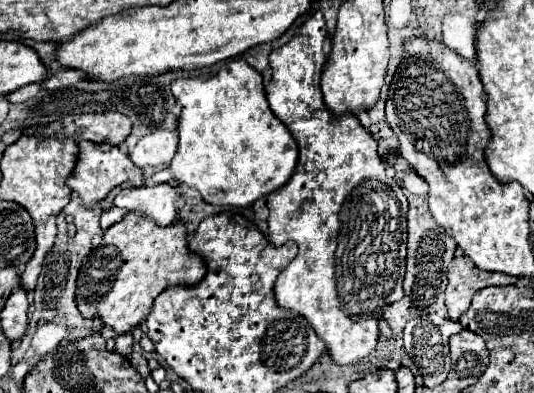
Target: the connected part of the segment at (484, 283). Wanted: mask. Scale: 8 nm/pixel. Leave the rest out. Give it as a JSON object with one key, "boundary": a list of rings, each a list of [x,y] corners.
{"boundary":[[[465,256],[455,258],[449,264],[447,278],[449,278],[449,284],[445,290],[445,306],[451,320],[459,320],[459,316],[469,308],[471,298],[477,290],[487,288],[487,286],[505,286],[517,280],[507,274],[481,272]]]}

